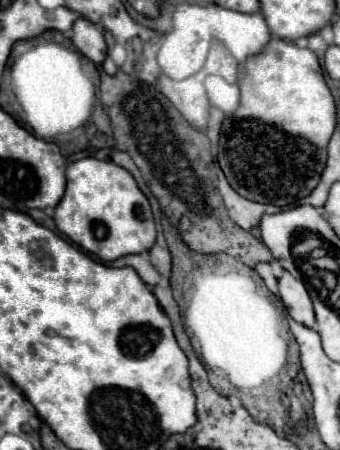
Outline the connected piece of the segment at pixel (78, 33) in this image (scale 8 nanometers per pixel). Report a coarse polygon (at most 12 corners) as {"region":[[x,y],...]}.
{"region":[[78,18],[72,44],[94,64],[106,56],[104,34],[96,24]]}

